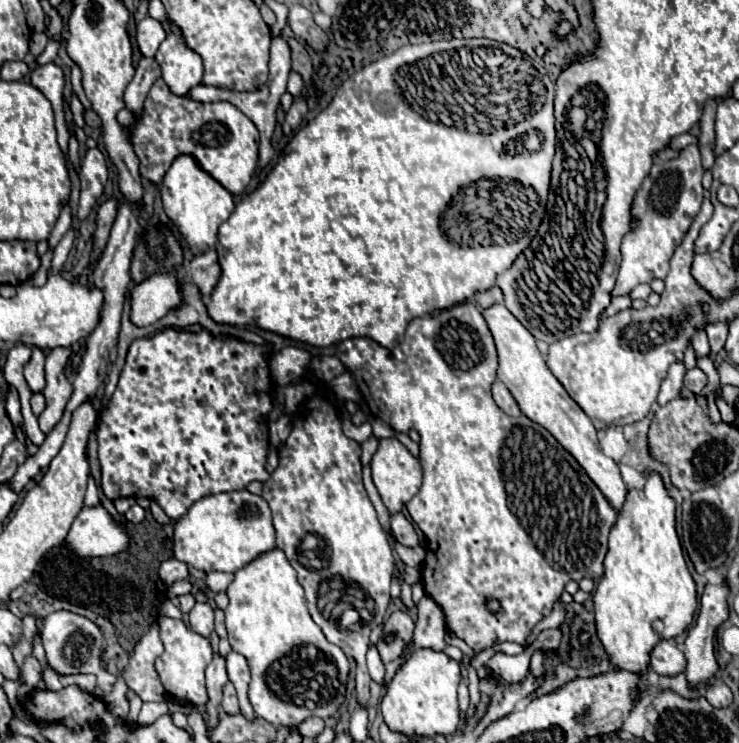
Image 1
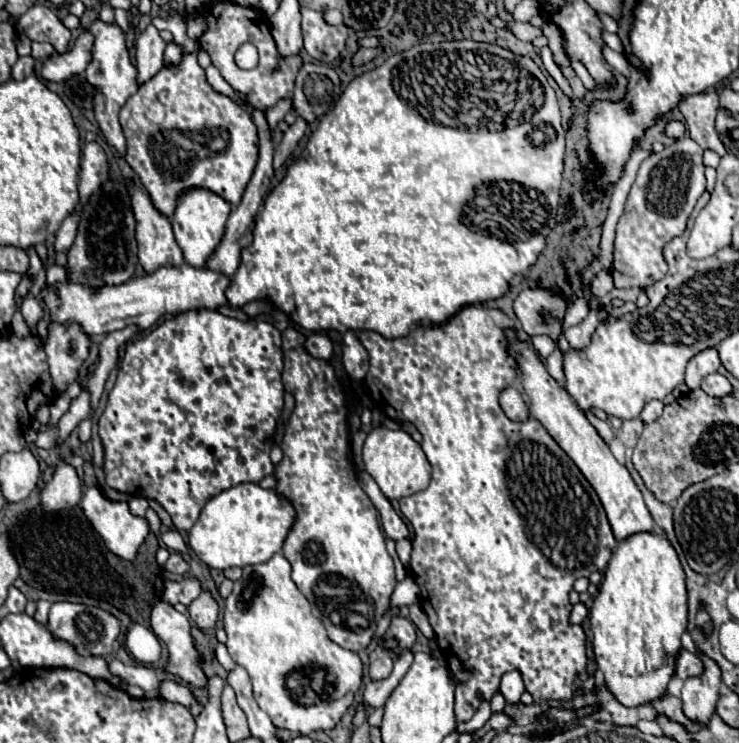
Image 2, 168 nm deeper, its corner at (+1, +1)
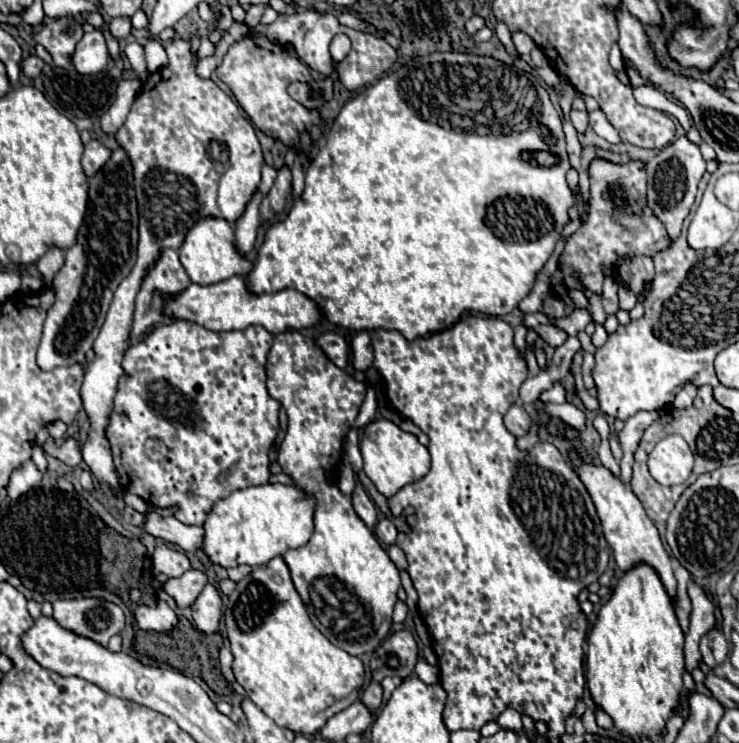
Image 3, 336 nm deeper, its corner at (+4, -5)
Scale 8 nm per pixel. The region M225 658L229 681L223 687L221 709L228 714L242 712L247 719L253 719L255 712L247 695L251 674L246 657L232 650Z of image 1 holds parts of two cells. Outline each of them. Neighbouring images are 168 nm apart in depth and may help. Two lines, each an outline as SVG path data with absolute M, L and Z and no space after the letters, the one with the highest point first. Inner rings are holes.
M232 650L225 658L228 679L232 682L239 701L239 712L242 712L247 719L253 719L255 712L247 695L251 674L246 657Z
M228 681L223 687L223 698L221 702L221 709L228 714L235 714L239 712L239 701L232 682Z

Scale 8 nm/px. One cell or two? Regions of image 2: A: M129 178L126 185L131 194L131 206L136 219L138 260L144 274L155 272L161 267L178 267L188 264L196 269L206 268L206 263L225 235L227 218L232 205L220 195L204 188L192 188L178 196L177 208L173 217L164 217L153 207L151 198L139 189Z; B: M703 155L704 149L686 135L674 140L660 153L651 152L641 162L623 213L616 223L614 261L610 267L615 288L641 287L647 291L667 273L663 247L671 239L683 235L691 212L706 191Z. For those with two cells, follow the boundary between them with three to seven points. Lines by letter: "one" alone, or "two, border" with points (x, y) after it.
A: two, border (170, 218), (169, 222), (174, 239), (180, 248), (185, 263)
B: one

